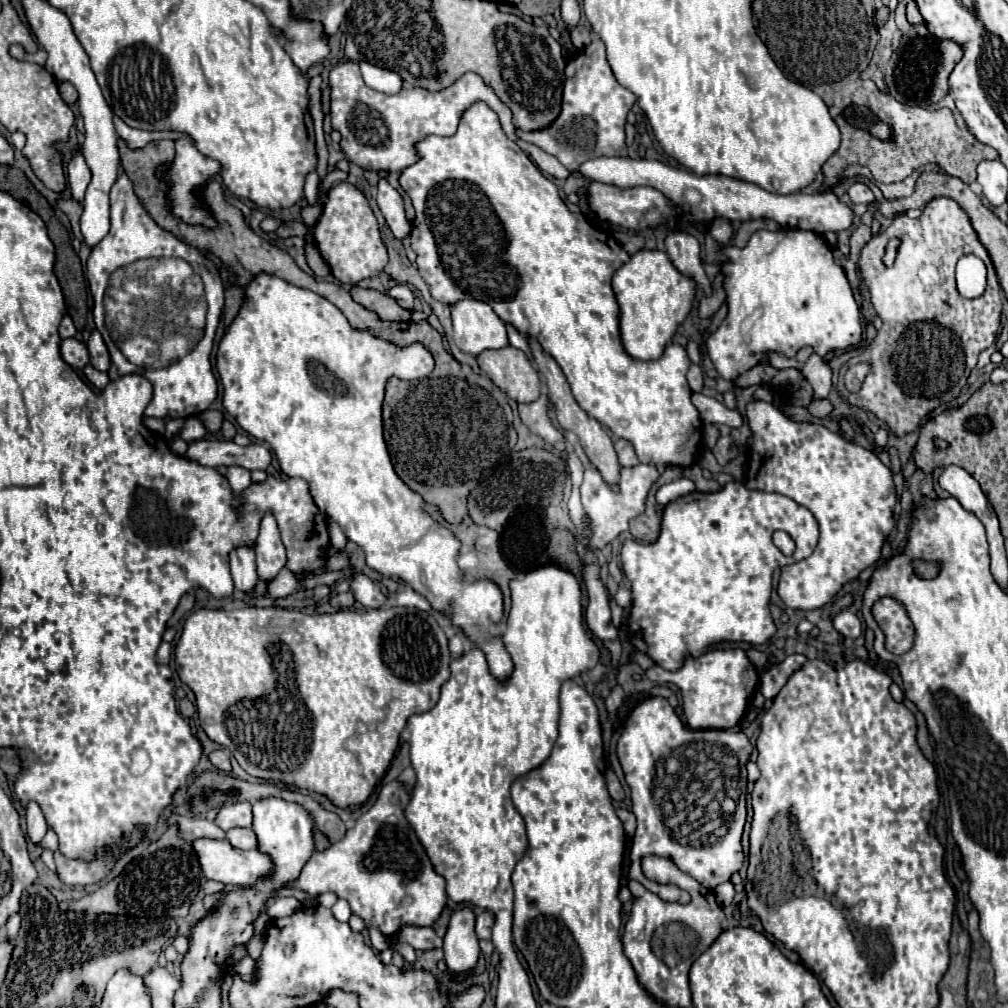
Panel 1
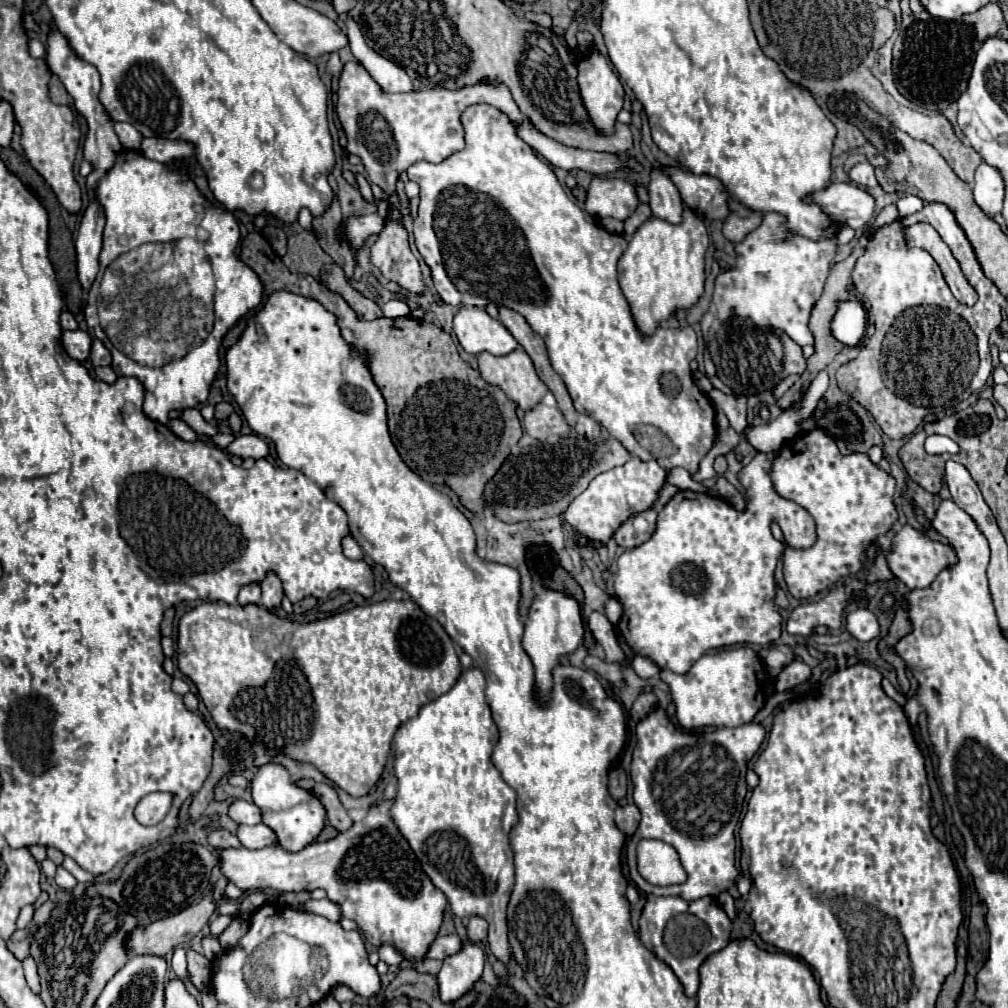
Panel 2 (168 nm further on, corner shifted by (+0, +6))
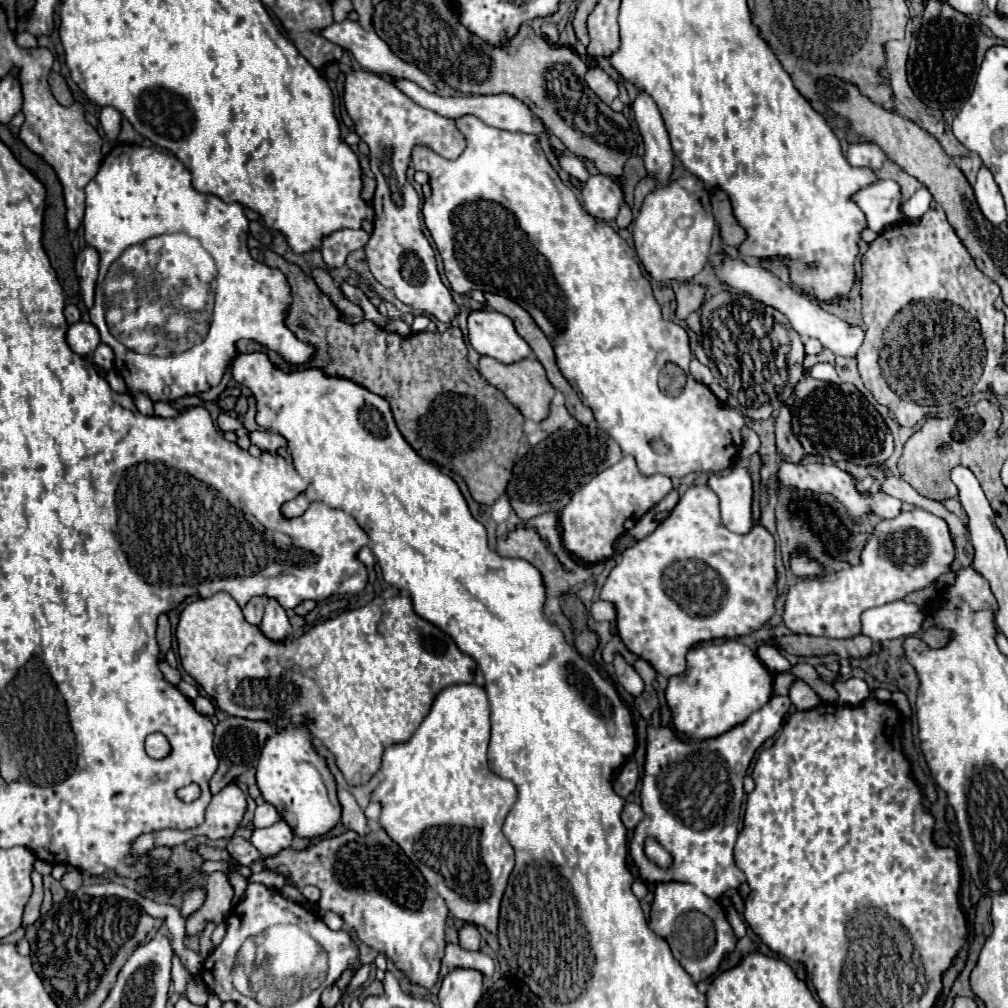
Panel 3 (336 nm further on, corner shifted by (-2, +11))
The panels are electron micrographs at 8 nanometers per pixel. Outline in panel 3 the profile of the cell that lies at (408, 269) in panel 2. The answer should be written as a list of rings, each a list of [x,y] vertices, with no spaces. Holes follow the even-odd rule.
[[[366,69],[350,71],[346,75],[344,107],[354,121],[356,135],[360,139],[364,135],[364,143],[370,147],[370,169],[378,183],[372,199],[376,213],[374,231],[364,247],[368,267],[376,281],[392,289],[402,303],[428,311],[436,319],[448,323],[458,313],[458,305],[452,301],[450,289],[440,281],[434,251],[420,229],[420,197],[406,181],[406,169],[416,145],[430,147],[444,159],[456,159],[466,149],[466,139],[452,119],[420,107],[396,89],[392,81]]]

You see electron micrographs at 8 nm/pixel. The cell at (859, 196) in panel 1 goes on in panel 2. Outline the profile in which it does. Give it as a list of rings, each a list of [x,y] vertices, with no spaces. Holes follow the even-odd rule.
[[[860,162],[860,164],[856,164],[856,166],[850,170],[850,178],[852,178],[854,182],[858,182],[860,186],[864,186],[864,188],[874,188],[874,186],[878,186],[876,176],[874,176],[874,166],[872,166],[870,162]]]

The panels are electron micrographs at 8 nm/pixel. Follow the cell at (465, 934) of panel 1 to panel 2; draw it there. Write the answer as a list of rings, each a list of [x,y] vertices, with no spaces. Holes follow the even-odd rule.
[[[464,942],[462,950],[444,960],[438,972],[438,990],[442,1002],[456,1002],[474,988],[484,968],[484,952],[470,942]]]

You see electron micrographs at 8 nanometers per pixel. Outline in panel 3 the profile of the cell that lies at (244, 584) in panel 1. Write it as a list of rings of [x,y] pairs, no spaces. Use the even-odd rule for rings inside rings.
[[[252,597],[246,605],[244,605],[244,617],[248,623],[252,625],[260,625],[262,621],[262,615],[264,615],[264,597]]]

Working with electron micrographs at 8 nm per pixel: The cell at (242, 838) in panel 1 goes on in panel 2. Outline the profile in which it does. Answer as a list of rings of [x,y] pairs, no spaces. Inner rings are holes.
[[[256,824],[256,826],[240,826],[238,828],[238,840],[242,842],[242,846],[250,848],[250,850],[260,850],[266,846],[276,844],[276,834],[272,828],[268,828],[266,824]]]

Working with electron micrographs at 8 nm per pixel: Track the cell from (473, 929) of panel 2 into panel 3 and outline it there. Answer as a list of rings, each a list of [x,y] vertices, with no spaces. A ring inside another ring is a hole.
[[[466,923],[460,929],[460,945],[464,945],[464,949],[478,951],[478,947],[480,947],[480,931],[478,931],[478,927],[474,923]]]

